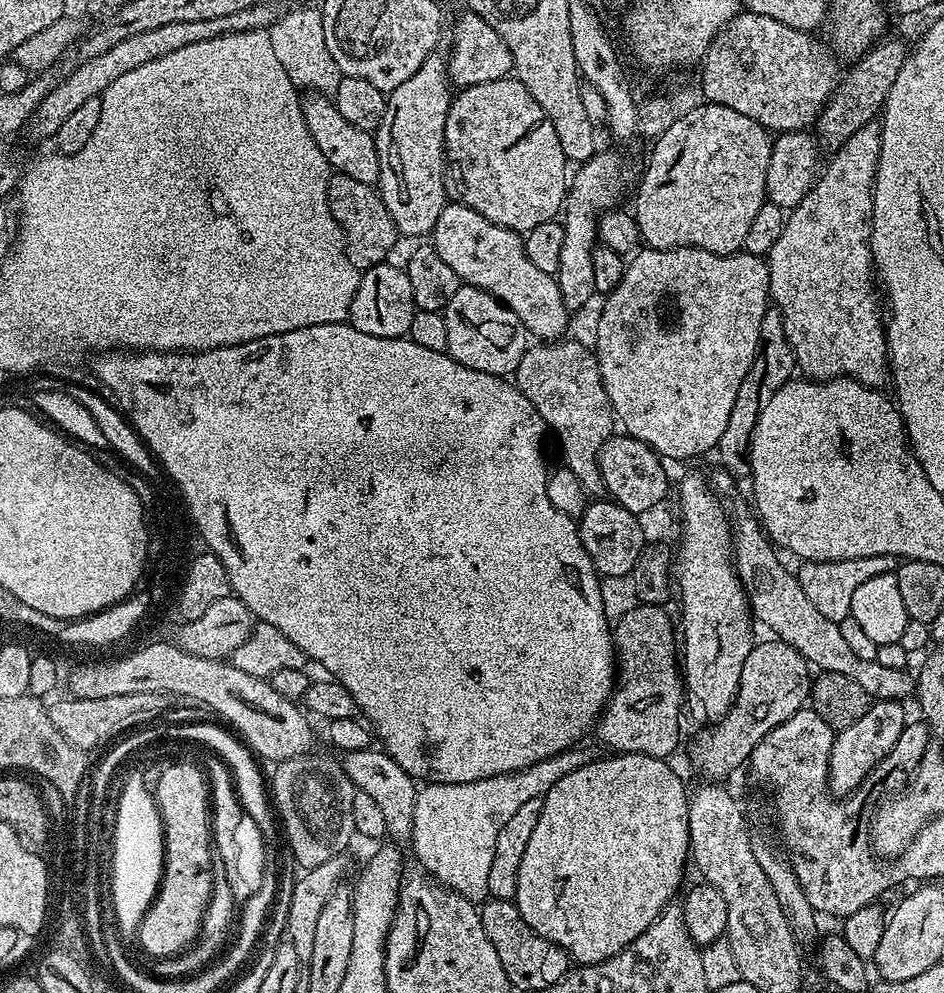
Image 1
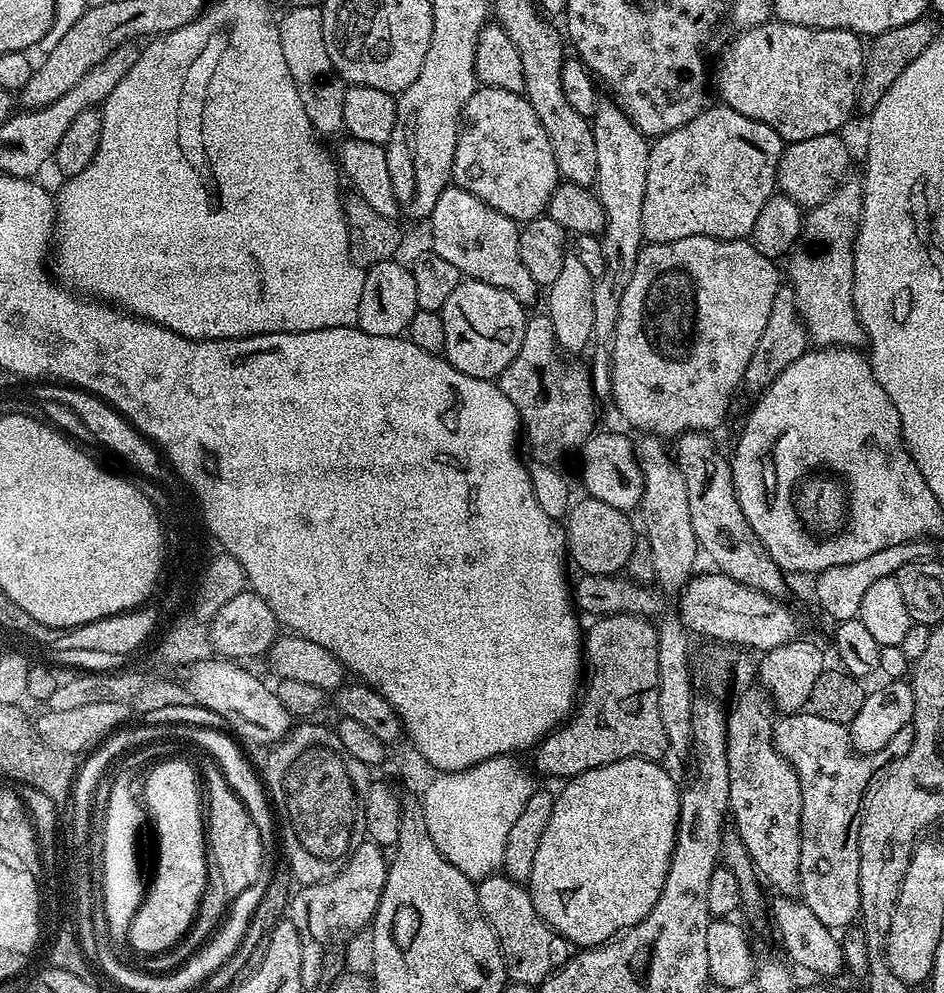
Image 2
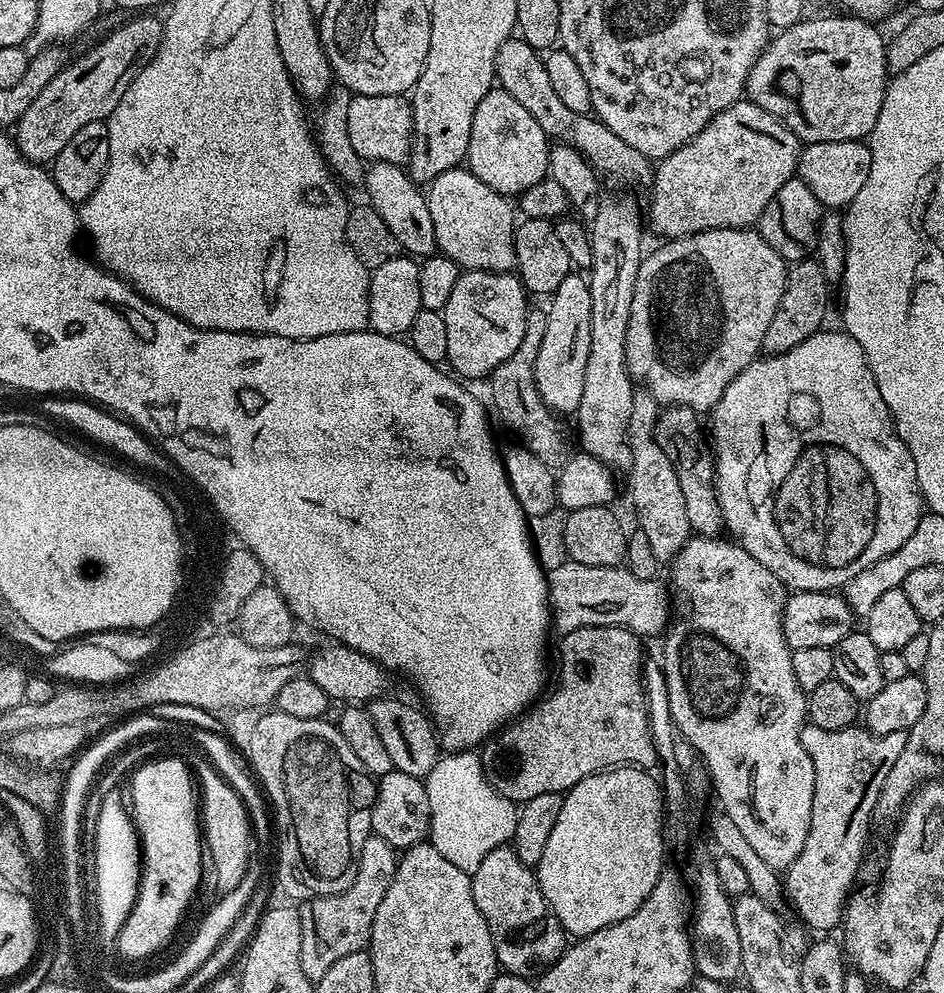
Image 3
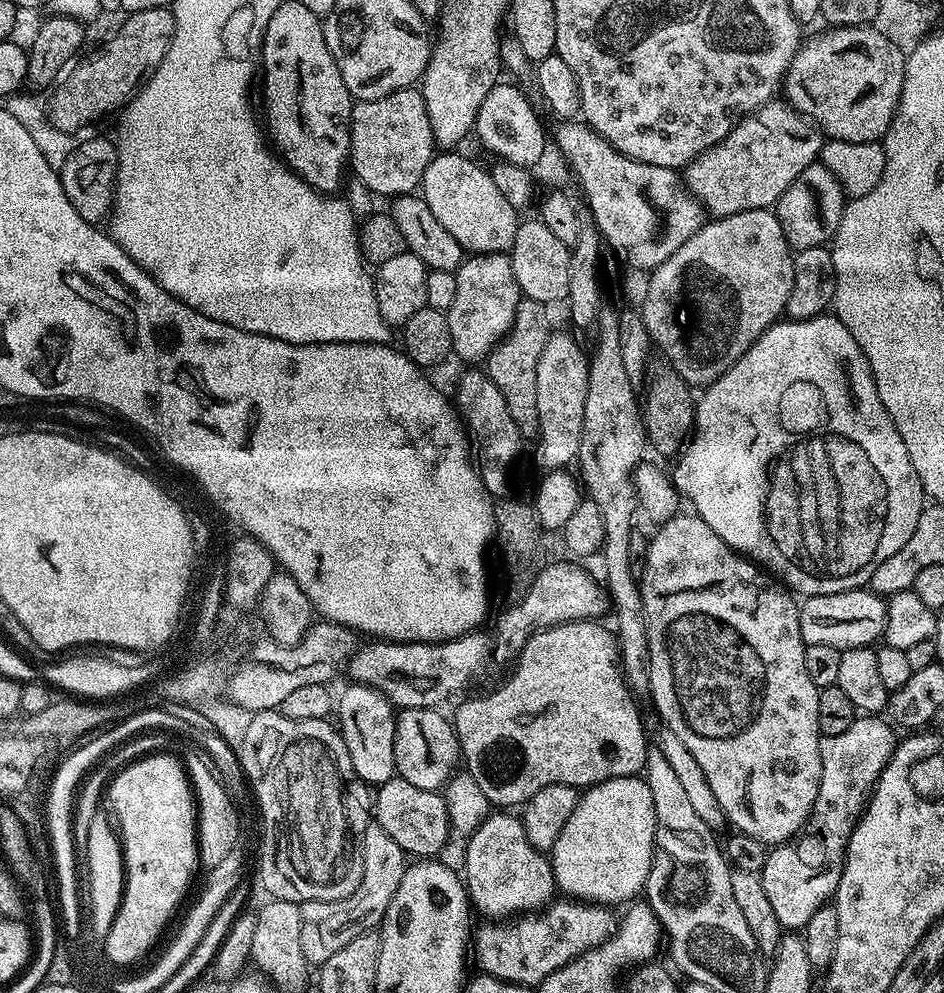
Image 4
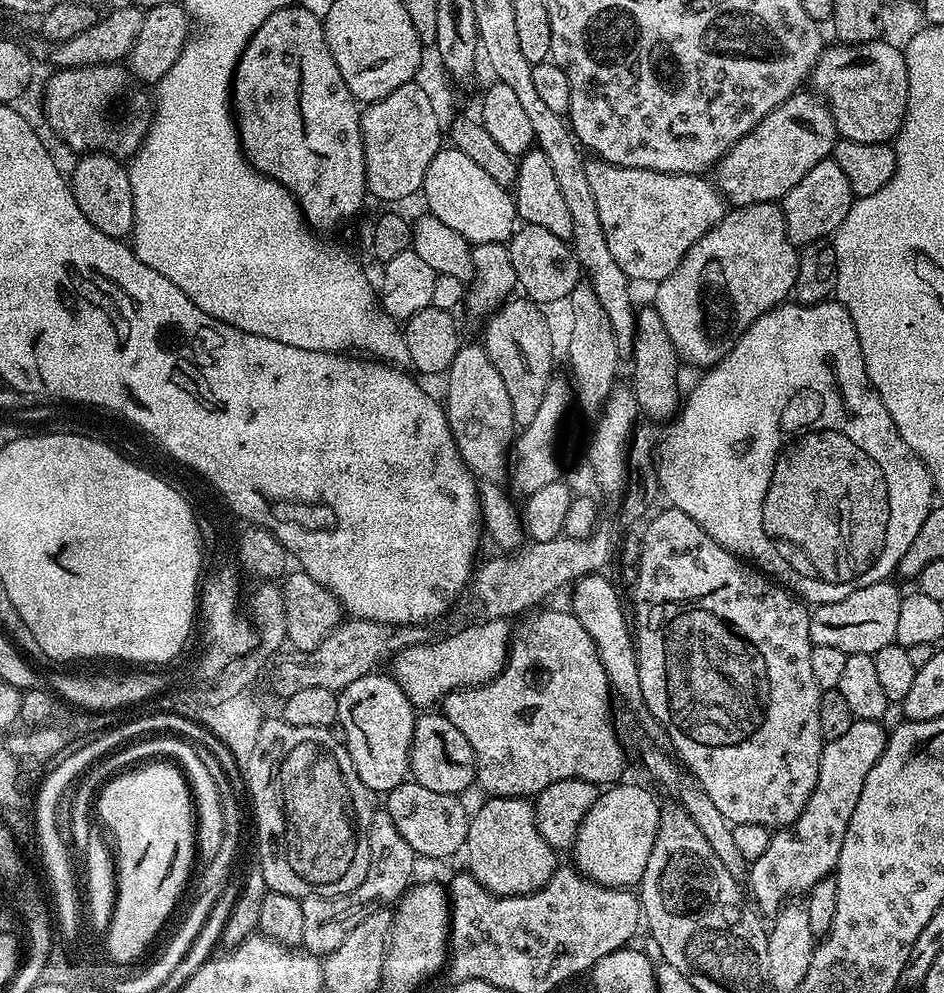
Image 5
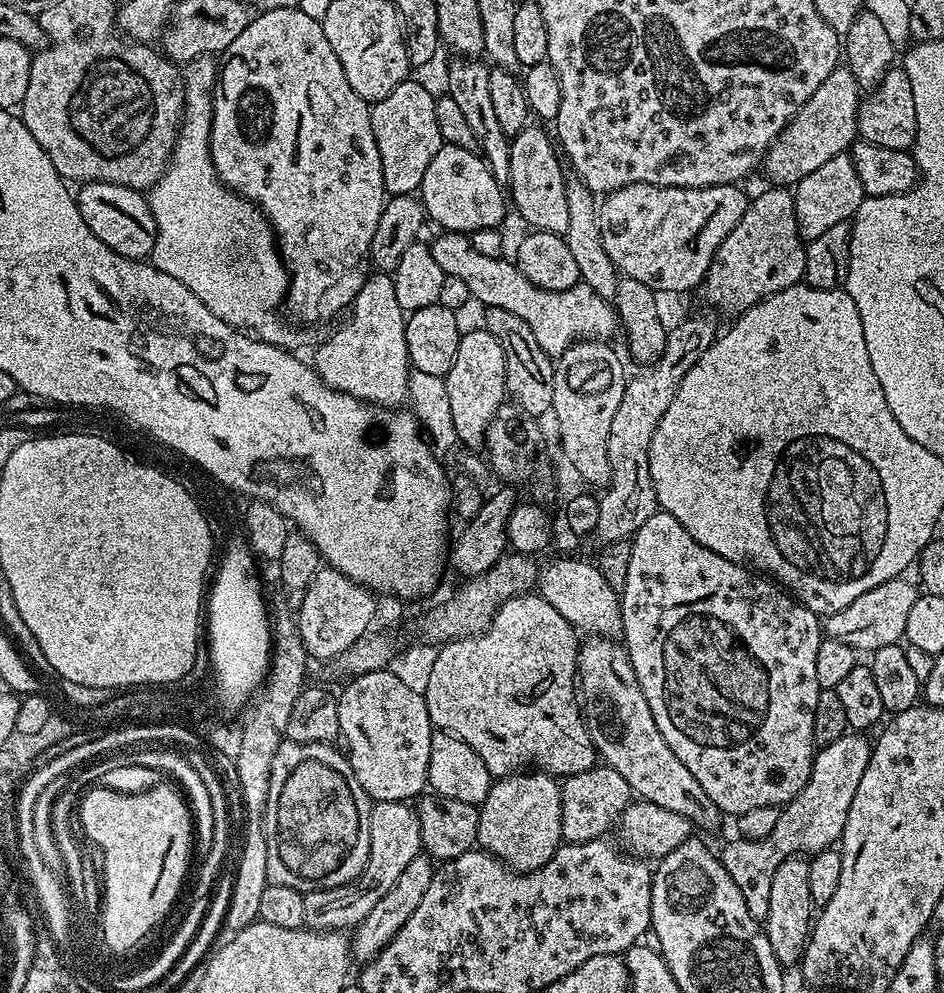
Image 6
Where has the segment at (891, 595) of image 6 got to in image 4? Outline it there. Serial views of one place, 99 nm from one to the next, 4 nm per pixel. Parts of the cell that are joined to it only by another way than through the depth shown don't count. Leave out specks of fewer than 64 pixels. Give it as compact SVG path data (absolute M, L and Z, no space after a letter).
M863 587L825 596L809 596L799 605L799 609L800 633L805 645L821 644L843 650L875 645L884 635L888 605L885 597L877 596L875 592Z

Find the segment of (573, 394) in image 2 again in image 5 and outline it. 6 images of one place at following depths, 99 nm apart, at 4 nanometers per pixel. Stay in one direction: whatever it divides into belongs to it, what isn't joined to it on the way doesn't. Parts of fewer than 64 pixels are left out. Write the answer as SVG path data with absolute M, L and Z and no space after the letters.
M509 299L487 317L482 345L495 369L502 376L510 394L511 409L516 425L528 428L542 406L542 394L554 378L552 372L552 328L543 316L541 305L527 299Z

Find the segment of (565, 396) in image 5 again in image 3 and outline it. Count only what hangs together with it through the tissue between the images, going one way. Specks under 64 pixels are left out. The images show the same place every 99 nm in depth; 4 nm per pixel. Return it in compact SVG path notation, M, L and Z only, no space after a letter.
M569 274L558 290L550 293L546 305L546 334L542 334L542 346L538 346L538 358L534 362L534 378L542 402L553 414L575 414L582 402L582 382L586 379L586 358L590 358L590 314L592 313L592 289L589 281L580 274Z

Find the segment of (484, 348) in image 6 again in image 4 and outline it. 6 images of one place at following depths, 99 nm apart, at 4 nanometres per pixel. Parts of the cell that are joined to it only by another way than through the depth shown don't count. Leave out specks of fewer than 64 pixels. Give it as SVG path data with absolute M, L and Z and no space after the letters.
M480 369L466 373L461 378L458 388L456 404L474 441L476 464L480 477L483 478L484 488L494 498L507 497L524 437L506 407L502 392L494 386L485 371Z

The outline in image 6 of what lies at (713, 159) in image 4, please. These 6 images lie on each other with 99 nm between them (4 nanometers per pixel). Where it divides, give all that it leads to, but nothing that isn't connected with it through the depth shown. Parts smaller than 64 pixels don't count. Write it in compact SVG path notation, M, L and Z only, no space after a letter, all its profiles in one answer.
M847 66L836 67L830 78L806 98L780 138L768 147L766 168L768 164L768 176L772 179L769 181L776 186L794 186L806 174L814 174L818 166L830 162L830 158L845 155L858 139L856 116L860 113L861 99L862 85L855 72Z

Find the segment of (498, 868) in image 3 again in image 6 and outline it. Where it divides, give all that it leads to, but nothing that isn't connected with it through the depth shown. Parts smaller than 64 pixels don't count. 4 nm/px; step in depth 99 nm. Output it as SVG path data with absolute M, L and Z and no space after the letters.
M521 770L511 776L499 777L488 791L487 798L479 805L477 845L483 851L503 860L507 867L514 872L533 872L554 854L562 843L560 831L562 830L562 806L560 805L560 784L557 777L549 776L547 772L539 770Z

